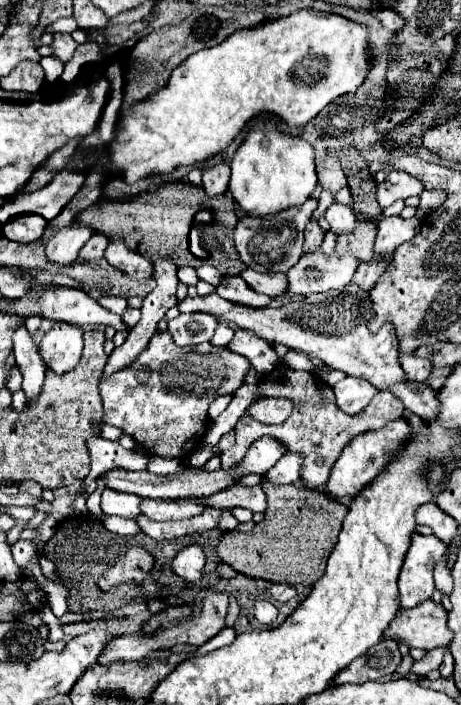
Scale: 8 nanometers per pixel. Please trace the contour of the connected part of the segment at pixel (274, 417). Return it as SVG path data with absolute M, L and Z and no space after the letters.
M266 398L249 408L249 414L262 424L282 424L292 414L294 404L288 398Z

